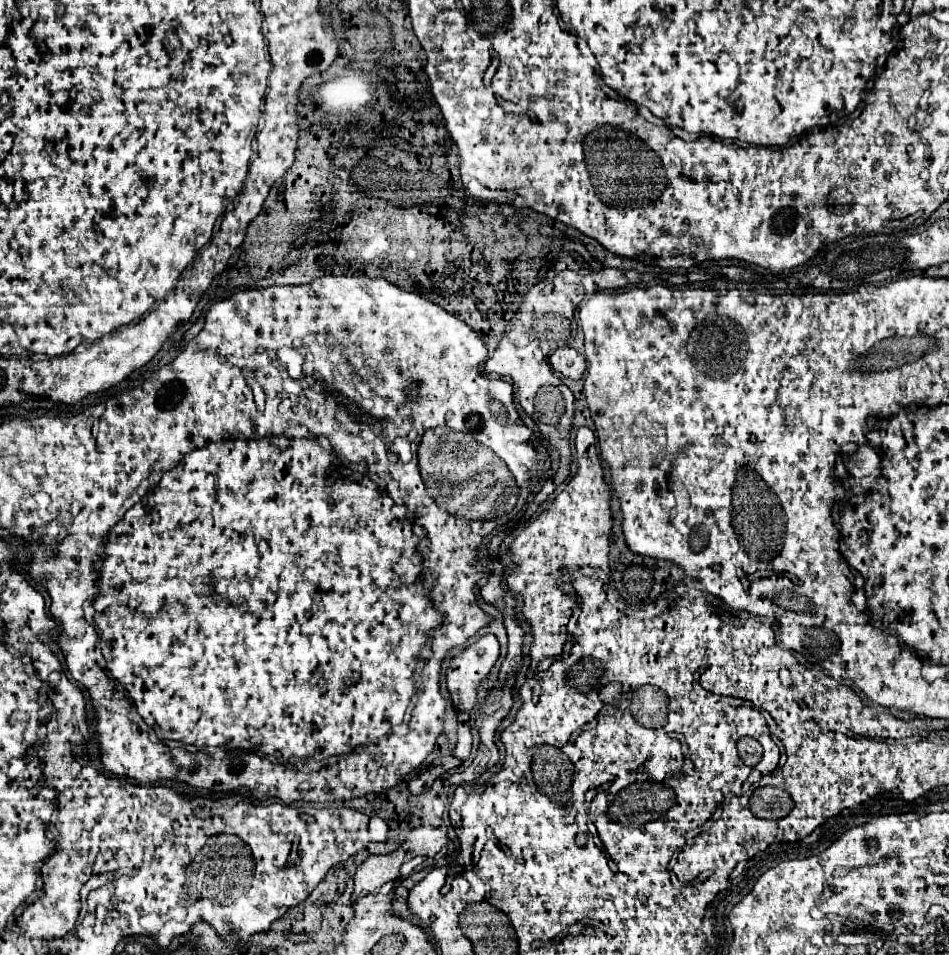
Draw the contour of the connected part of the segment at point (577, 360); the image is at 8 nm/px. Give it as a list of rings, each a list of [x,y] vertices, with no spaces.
[[[560,347],[550,355],[550,365],[554,369],[586,369],[586,359],[572,347]]]

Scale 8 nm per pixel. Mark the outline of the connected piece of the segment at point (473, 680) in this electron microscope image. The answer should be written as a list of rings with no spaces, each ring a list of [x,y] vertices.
[[[486,635],[482,639],[478,639],[474,645],[470,645],[466,651],[462,651],[458,657],[452,659],[450,667],[448,667],[448,677],[446,677],[446,683],[448,683],[448,691],[450,691],[450,697],[452,697],[452,703],[458,711],[458,719],[460,719],[460,727],[458,727],[458,745],[454,749],[454,755],[460,757],[460,759],[468,759],[470,751],[472,751],[472,729],[468,725],[468,719],[470,719],[470,713],[476,705],[476,691],[478,691],[478,685],[480,681],[484,681],[488,677],[488,673],[492,671],[494,663],[498,661],[500,657],[500,643],[494,635]]]

